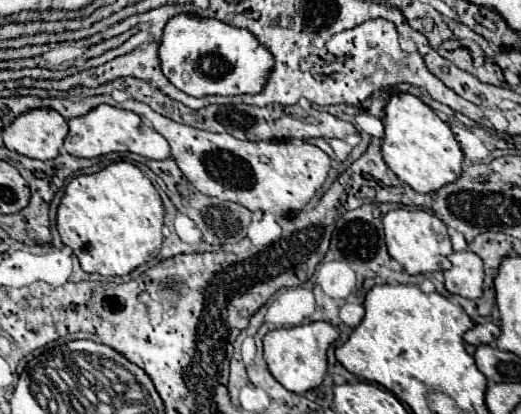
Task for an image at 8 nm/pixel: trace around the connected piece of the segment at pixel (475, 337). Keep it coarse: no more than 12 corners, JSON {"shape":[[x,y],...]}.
{"shape":[[493,322],[477,324],[463,334],[473,346],[495,346],[499,328]]}

